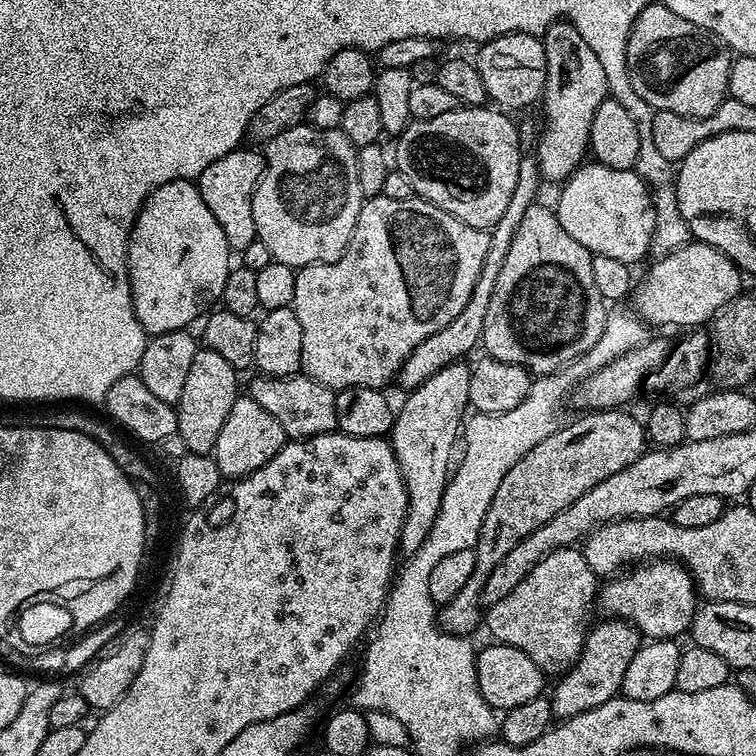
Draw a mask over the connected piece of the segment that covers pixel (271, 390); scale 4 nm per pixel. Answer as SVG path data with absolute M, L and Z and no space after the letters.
M297 374L295 376L266 376L255 377L250 395L266 414L271 414L278 426L282 426L288 440L305 440L318 434L337 431L336 427L336 392L317 380Z

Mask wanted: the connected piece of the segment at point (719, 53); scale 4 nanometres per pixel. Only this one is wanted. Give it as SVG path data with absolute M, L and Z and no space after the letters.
M650 2L642 14L638 14L630 30L626 46L628 85L634 86L632 96L636 100L649 104L656 112L682 114L682 118L706 118L714 114L724 100L729 99L728 79L733 59L733 53L705 28L694 26L694 22L686 22L686 18L678 18L674 10L666 10L666 6L658 2Z

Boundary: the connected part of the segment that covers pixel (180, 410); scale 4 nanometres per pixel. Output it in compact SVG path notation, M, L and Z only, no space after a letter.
M200 346L194 354L194 363L190 365L190 375L186 377L186 387L182 389L182 398L175 404L176 430L178 440L185 444L189 453L207 456L215 449L222 422L230 415L230 406L234 406L238 389L236 389L238 370L214 354L214 350Z

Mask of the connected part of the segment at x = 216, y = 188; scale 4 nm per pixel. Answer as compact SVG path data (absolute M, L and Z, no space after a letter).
M241 146L218 158L218 162L210 162L210 166L206 166L206 170L202 170L198 178L202 202L210 206L210 214L214 214L218 226L222 226L222 234L226 234L226 242L233 253L242 254L246 246L250 246L250 242L256 240L252 199L263 176L263 151L255 152L252 148Z

